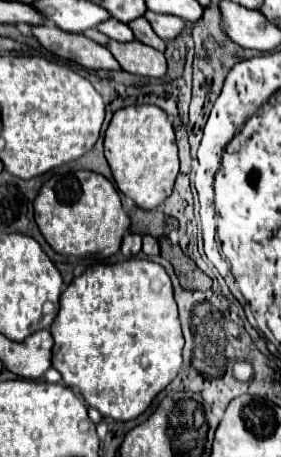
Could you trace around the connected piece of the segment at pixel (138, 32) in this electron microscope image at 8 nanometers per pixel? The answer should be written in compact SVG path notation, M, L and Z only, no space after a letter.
M144 17L134 19L134 21L130 23L130 27L132 27L132 31L134 31L134 35L136 35L136 39L138 39L140 43L150 45L150 47L154 47L154 49L158 49L158 51L166 51L166 43L154 33L154 29L152 29L150 23L148 23L148 19L144 19Z

